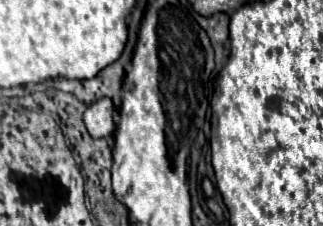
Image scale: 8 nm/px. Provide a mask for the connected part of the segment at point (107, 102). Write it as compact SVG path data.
M104 97L88 105L84 113L84 125L92 137L108 137L114 131L114 105L112 99Z

